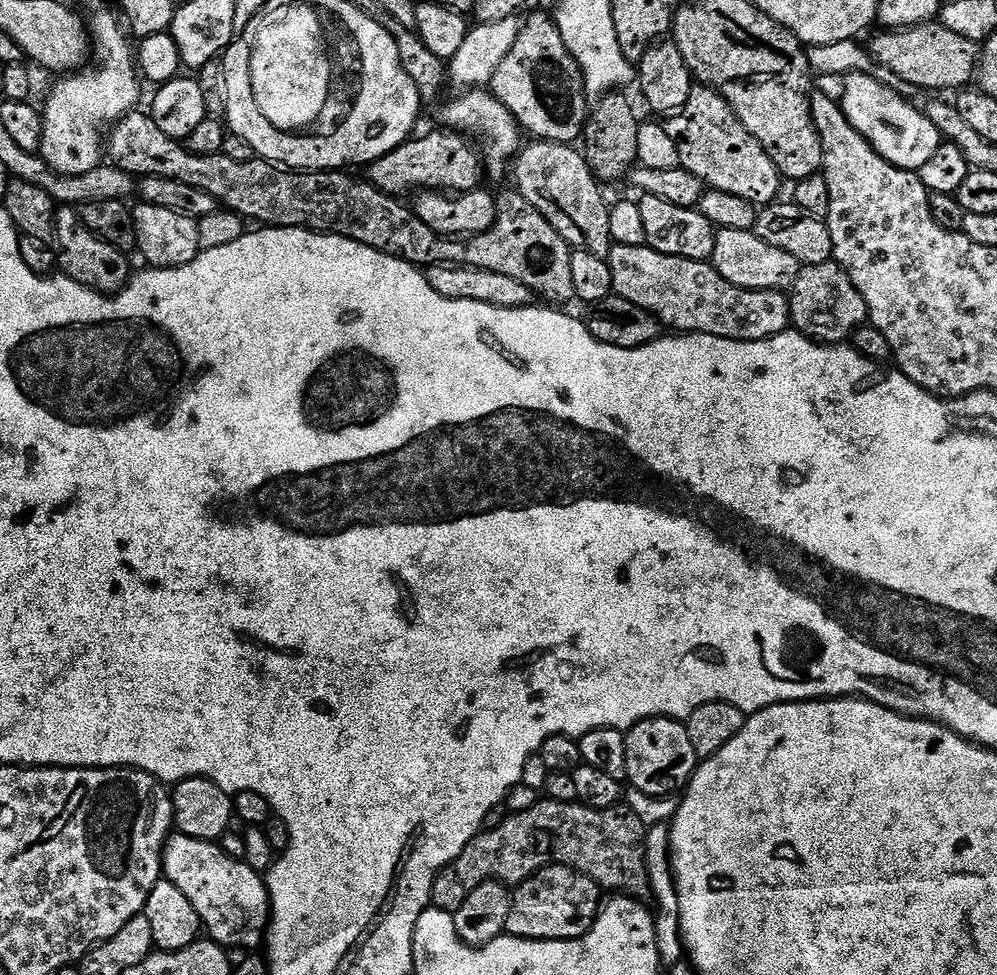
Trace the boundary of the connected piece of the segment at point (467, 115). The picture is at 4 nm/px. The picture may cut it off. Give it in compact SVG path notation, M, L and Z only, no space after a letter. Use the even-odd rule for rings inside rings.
M468 90L463 94L456 94L452 101L440 112L440 120L445 129L457 134L467 134L469 137L477 136L484 140L484 152L482 148L482 164L494 179L500 180L504 171L509 171L510 165L515 161L517 152L522 147L522 129L520 122L502 106L497 96L488 90ZM472 135L472 136L471 136Z

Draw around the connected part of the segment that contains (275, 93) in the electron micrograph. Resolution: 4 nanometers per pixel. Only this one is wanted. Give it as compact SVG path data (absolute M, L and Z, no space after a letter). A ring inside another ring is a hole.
M307 3L271 7L254 22L250 64L251 90L258 110L275 128L295 131L311 127L321 104L331 96L330 78L334 69L324 52L321 17Z

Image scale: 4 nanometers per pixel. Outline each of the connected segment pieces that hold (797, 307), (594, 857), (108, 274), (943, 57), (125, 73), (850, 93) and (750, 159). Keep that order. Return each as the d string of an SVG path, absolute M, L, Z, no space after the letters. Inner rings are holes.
M835 262L801 267L798 278L792 283L790 299L792 302L792 324L795 331L803 332L809 340L815 340L821 344L843 345L852 333L857 332L868 320L868 307L862 294L858 294L854 282L850 282L848 273Z
M547 798L537 799L530 810L522 810L505 815L505 820L497 828L481 831L471 842L454 858L452 864L447 864L436 875L432 883L431 907L440 908L444 912L455 913L470 898L478 886L487 880L499 880L502 884L515 886L523 880L528 880L538 870L548 868L551 864L561 864L572 868L575 872L581 872L589 876L601 889L612 894L623 894L633 898L644 898L649 895L650 885L648 871L646 870L646 838L648 829L644 827L642 818L634 814L626 806L607 808L606 810L594 810L590 806L581 804L567 804L566 802L554 802Z
M60 206L56 209L56 235L54 244L60 247L59 271L74 282L92 288L95 292L115 294L122 291L133 275L134 268L128 265L129 253L110 246L98 238L82 222L79 211L72 206Z
M939 22L916 24L913 28L897 28L880 30L870 43L873 58L882 66L890 66L894 74L906 78L917 90L937 88L937 93L944 94L947 88L964 90L968 84L977 79L980 63L981 45L970 38L962 38L962 34L954 34L954 30L946 30Z
M100 8L86 20L90 39L95 51L100 52L100 65L93 72L81 70L65 75L52 88L44 108L42 104L42 139L38 155L47 162L48 168L59 176L77 176L87 174L89 170L100 167L106 156L106 133L124 116L137 107L140 100L141 77L138 75L136 48L130 39L129 29L119 11L111 12L108 8Z
M853 72L843 81L844 96L839 97L841 108L852 125L872 143L872 149L894 166L919 170L938 150L942 137L934 122L906 96L899 96L890 86L861 72Z
M693 87L686 106L667 117L664 129L674 138L674 146L678 146L680 167L697 176L708 188L738 194L738 198L746 198L757 206L773 203L779 197L776 195L780 192L782 177L776 163L713 88Z

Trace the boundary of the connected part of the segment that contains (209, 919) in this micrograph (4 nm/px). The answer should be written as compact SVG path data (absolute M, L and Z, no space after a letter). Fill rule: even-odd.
M179 834L169 835L164 844L162 876L190 898L190 906L198 910L203 931L221 948L256 950L259 944L261 947L265 943L270 923L265 877L243 860L235 860L224 853L219 843Z

